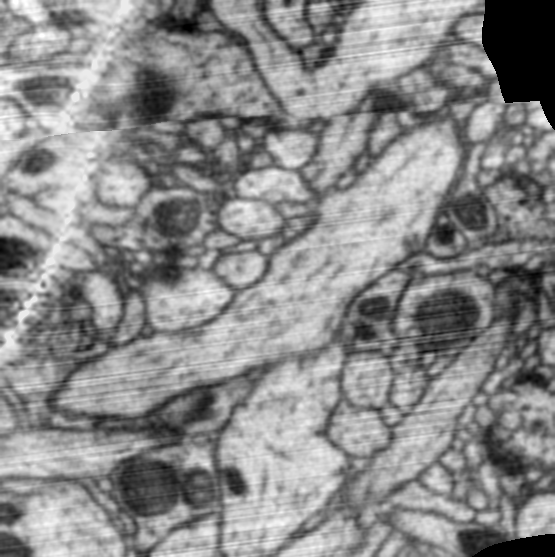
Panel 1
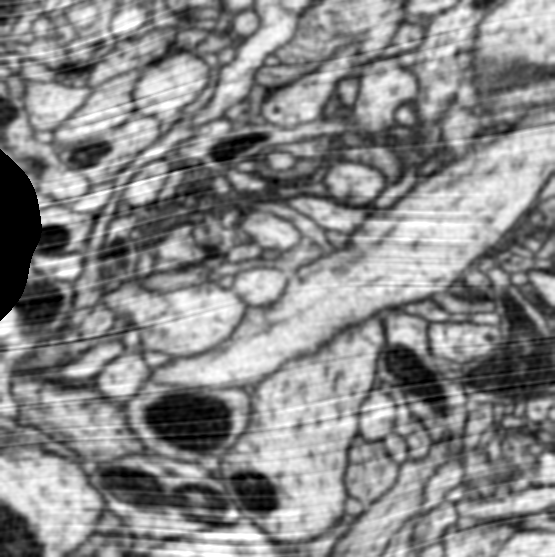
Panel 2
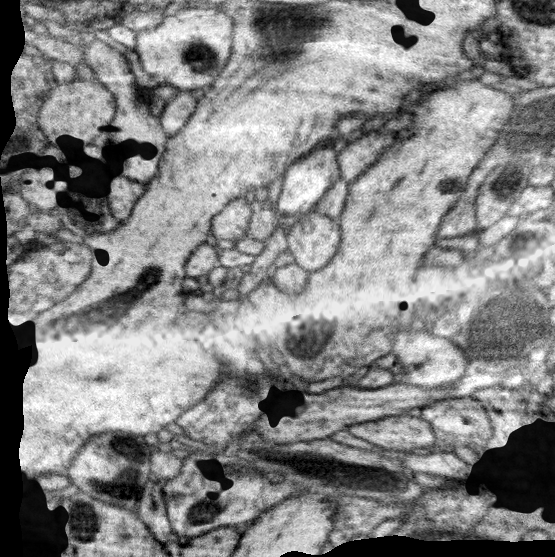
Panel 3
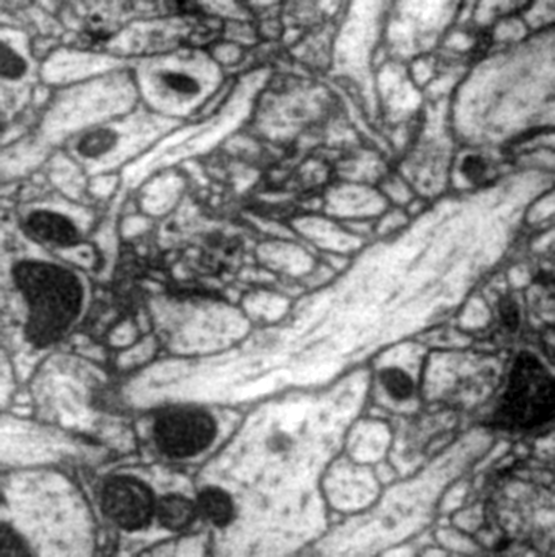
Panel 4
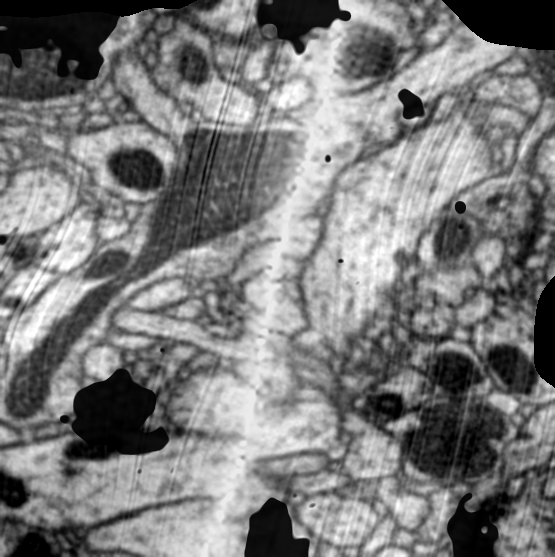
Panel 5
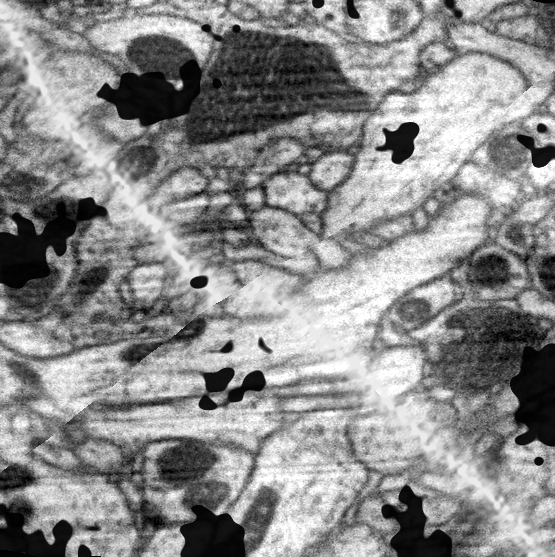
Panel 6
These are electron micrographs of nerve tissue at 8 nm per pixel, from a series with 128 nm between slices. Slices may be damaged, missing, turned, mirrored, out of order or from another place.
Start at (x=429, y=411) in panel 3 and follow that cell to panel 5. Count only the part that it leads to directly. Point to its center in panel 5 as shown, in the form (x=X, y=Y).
(x=409, y=509)

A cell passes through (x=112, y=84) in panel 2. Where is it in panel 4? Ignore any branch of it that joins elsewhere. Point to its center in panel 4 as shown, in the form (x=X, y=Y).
(x=79, y=108)

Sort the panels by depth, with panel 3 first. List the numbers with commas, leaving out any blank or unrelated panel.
3, 5, 6, 1, 4, 2

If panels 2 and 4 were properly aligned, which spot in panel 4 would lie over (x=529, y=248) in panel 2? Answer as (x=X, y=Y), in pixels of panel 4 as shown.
(x=533, y=265)

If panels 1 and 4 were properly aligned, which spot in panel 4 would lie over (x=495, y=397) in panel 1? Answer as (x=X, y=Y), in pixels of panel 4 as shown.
(x=491, y=481)

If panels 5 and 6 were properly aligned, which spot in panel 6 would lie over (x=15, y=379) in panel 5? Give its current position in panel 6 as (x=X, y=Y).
(x=69, y=291)

